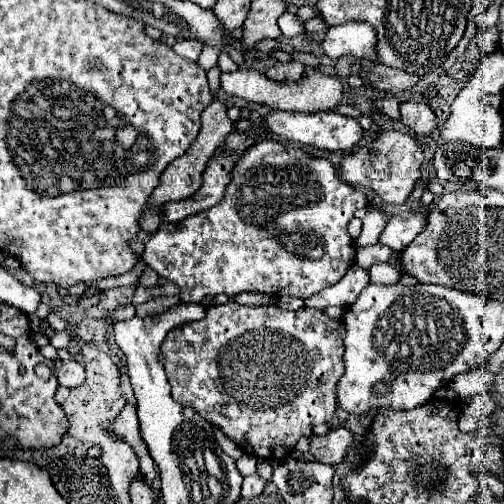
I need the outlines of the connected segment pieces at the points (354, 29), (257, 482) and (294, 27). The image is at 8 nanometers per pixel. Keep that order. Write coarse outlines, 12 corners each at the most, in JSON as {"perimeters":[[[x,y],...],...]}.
{"perimeters":[[[364,20],[332,26],[324,56],[378,62],[376,32]],[[258,474],[246,476],[242,484],[242,498],[258,496],[266,480]],[[290,12],[278,18],[284,36],[290,38],[304,32],[302,24]]]}

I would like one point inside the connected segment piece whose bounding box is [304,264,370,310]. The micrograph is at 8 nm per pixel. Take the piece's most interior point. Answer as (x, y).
(344, 293)

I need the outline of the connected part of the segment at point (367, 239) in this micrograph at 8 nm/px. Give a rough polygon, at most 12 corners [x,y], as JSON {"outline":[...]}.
{"outline":[[370,204],[356,246],[378,242],[388,212]]}

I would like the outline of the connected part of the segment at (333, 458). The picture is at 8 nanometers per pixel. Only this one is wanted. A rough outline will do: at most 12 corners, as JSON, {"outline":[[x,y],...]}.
{"outline":[[338,426],[310,436],[310,454],[340,464],[352,444],[350,430]]}

